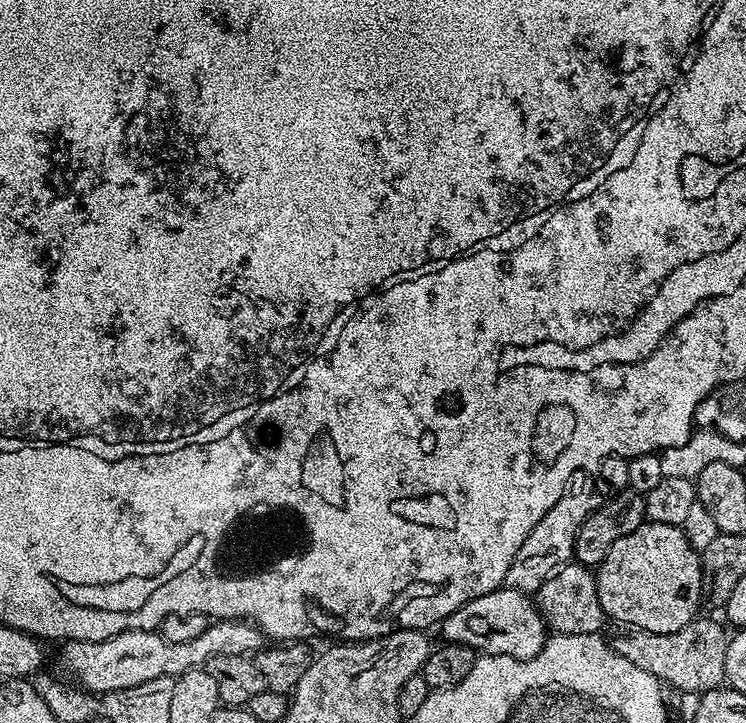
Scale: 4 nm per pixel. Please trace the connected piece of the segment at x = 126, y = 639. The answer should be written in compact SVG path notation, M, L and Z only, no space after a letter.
M217 620L209 623L198 638L190 642L166 642L159 631L143 628L142 630L126 630L117 636L111 636L98 642L89 640L69 640L63 645L64 668L73 676L79 687L85 692L103 694L106 692L117 692L126 690L130 686L142 686L142 682L151 682L154 678L166 678L181 676L195 668L204 668L210 658L215 656L248 656L255 654L265 647L266 637L255 624L246 620Z

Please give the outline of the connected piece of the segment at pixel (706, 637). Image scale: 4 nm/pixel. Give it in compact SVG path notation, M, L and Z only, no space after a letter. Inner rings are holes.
M694 619L674 634L650 634L639 630L621 632L624 632L621 636L611 637L612 649L622 654L622 658L630 658L634 666L642 666L642 670L654 674L669 689L676 688L677 693L708 692L725 683L726 650L730 636L724 633L722 625L712 620Z

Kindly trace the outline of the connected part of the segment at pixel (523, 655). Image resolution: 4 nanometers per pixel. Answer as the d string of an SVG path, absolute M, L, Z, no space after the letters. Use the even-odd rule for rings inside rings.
M507 586L498 587L490 594L482 594L482 598L466 602L444 619L443 628L443 639L449 644L465 644L477 654L512 656L516 660L534 658L550 635L533 597Z

